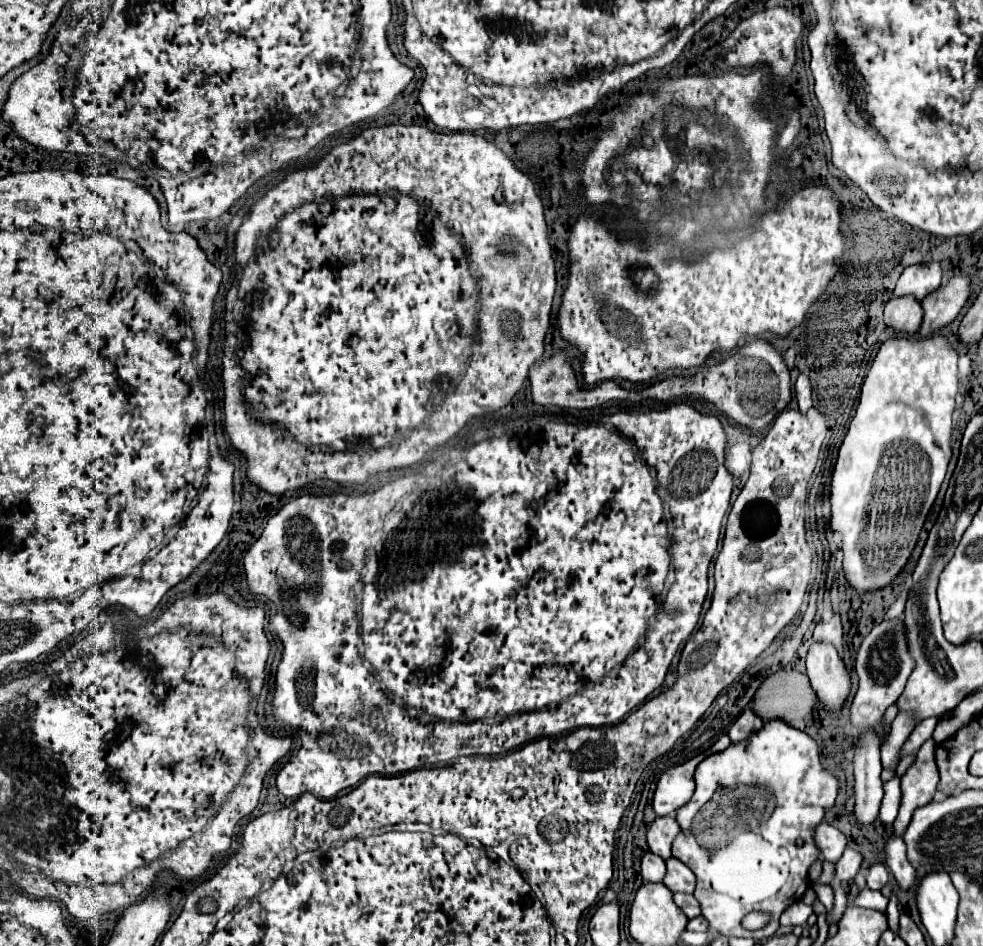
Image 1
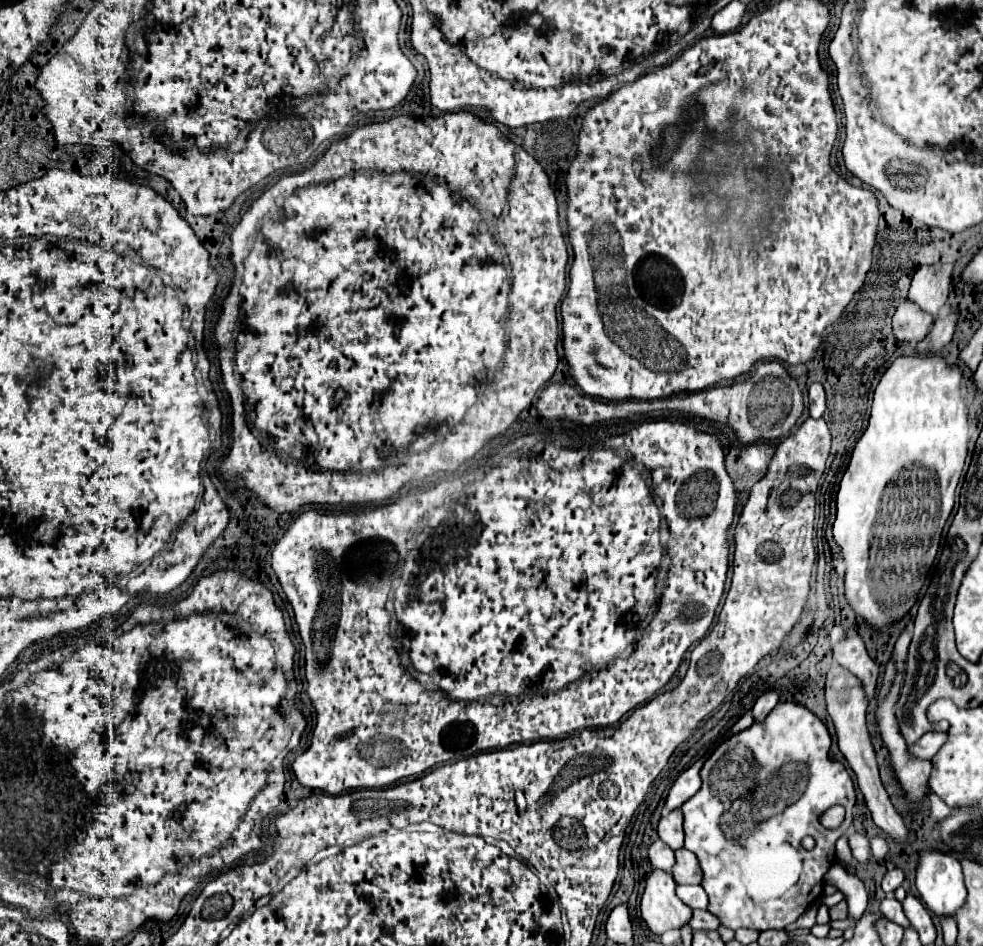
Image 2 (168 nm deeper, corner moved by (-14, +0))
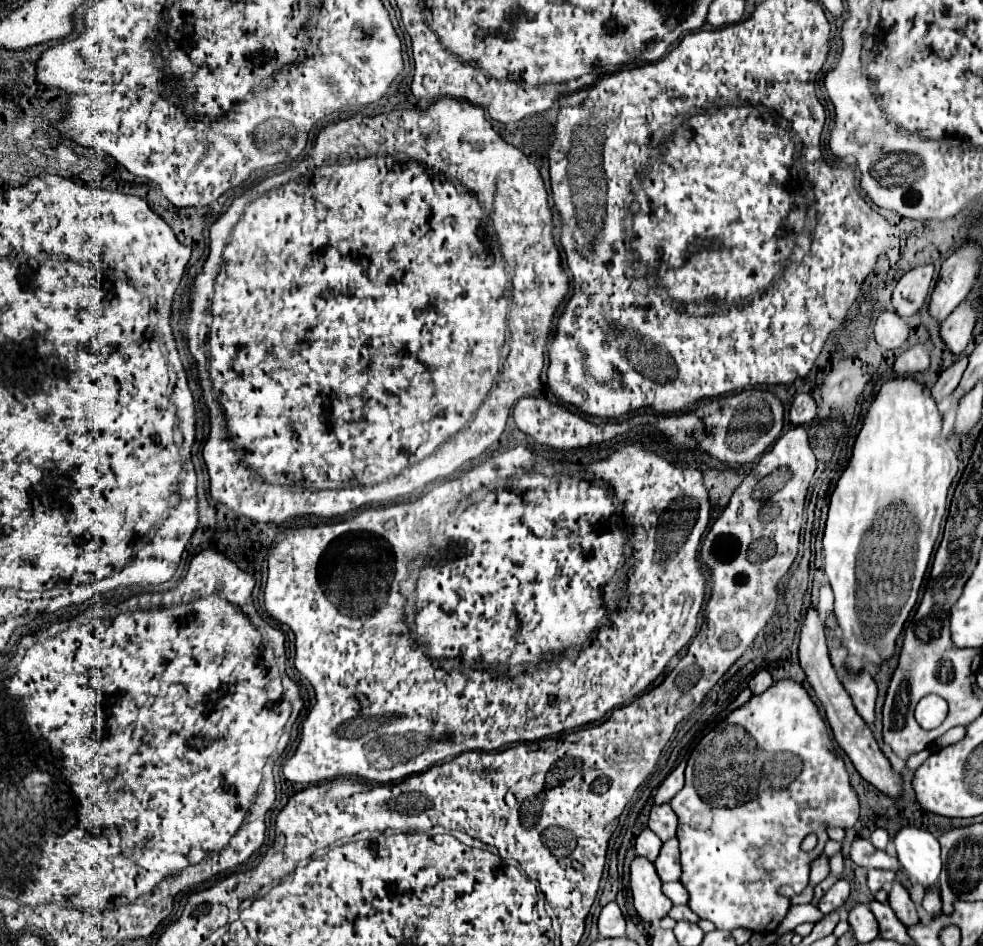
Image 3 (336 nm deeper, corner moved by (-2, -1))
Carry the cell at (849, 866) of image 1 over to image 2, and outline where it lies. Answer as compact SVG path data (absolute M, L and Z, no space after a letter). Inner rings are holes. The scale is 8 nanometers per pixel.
M874 837L874 839L870 841L870 847L872 847L872 855L874 855L876 859L884 859L884 855L888 853L888 843L886 843L886 839L882 839L882 837Z

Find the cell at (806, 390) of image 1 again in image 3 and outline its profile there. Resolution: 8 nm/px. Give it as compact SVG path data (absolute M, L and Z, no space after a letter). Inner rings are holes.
M798 394L790 406L790 422L796 426L808 424L816 416L816 402L810 394Z

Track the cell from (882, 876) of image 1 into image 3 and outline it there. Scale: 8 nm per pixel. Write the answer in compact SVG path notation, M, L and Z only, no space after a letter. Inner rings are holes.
M870 870L868 872L868 888L872 894L876 894L880 888L886 888L894 882L892 870Z

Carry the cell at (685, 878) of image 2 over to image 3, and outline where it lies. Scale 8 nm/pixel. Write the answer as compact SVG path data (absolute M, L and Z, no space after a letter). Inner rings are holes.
M676 838L662 844L660 856L656 858L654 866L656 866L656 872L658 872L662 882L680 880L682 870L680 870L680 850L678 850L678 840Z

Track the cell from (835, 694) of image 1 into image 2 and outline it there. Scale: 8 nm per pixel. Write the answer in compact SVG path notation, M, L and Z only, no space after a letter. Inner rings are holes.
M840 665L832 667L828 671L826 677L826 705L828 705L828 715L834 721L836 727L836 735L838 735L838 745L840 751L844 753L846 761L850 763L852 771L856 773L858 779L858 787L866 799L866 805L872 813L874 823L888 833L896 843L906 843L908 841L908 829L902 821L902 817L896 813L896 809L892 807L888 793L880 781L878 775L878 765L876 765L876 755L874 755L874 747L872 747L872 739L866 727L866 695L862 691L862 685L858 683L858 679L854 675L850 675L846 669L842 669Z

